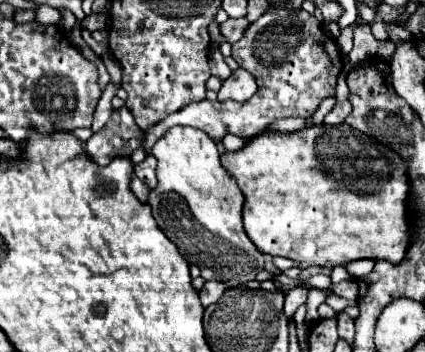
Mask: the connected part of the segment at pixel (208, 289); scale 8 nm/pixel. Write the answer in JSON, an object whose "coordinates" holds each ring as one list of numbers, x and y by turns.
{"coordinates":[[209,279,209,281,205,281,203,289,199,291,201,303,203,303,205,307,209,307,211,303,215,303,215,301,217,301,217,299,223,295,223,291,225,291,223,281,217,281,217,279]]}

